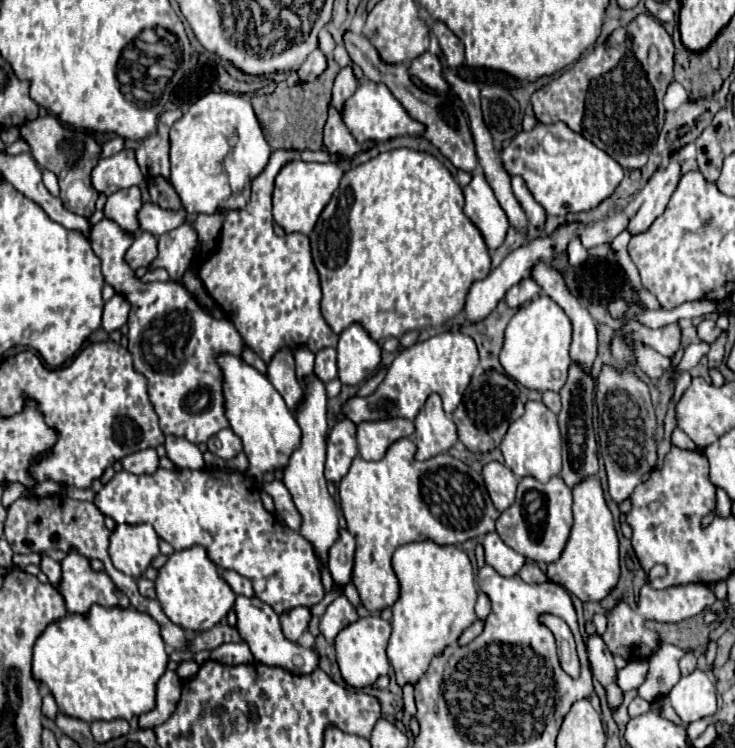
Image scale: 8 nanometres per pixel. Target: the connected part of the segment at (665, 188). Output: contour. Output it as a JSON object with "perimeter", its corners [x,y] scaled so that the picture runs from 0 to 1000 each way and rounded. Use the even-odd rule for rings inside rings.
{"perimeter":[[[912,211],[909,225],[903,230],[893,230],[873,249],[873,254],[865,257],[860,273],[868,278],[868,283],[857,291],[857,299],[852,305],[860,316],[879,310],[887,302],[887,297],[903,283],[914,257],[922,249],[925,235],[925,217],[920,211]]]}

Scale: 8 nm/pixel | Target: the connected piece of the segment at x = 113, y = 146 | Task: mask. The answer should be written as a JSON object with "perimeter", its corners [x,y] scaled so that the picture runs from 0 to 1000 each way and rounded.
{"perimeter":[[[158,182],[158,184],[147,187],[147,190],[144,190],[141,195],[139,195],[139,203],[136,203],[136,211],[150,211],[150,209],[161,206],[161,203],[163,203],[166,198],[169,198],[169,184]]]}

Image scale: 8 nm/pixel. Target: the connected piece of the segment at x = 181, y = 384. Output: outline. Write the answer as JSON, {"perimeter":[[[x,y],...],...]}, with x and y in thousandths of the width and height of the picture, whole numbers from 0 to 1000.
{"perimeter":[[[141,291],[141,294],[136,294],[133,299],[128,299],[128,302],[125,302],[125,310],[122,310],[122,324],[125,324],[125,334],[128,334],[128,340],[139,348],[139,364],[141,364],[141,372],[155,372],[152,380],[148,381],[151,381],[158,390],[169,390],[169,393],[174,396],[174,404],[180,406],[180,414],[177,414],[177,422],[174,422],[174,439],[177,439],[177,441],[174,441],[174,468],[177,468],[180,476],[182,476],[182,492],[185,492],[190,500],[196,500],[196,503],[201,505],[201,527],[204,527],[204,537],[207,537],[207,543],[210,543],[210,548],[212,548],[212,553],[215,553],[215,559],[218,559],[218,572],[220,572],[220,578],[223,578],[223,580],[248,583],[248,586],[259,588],[261,594],[283,591],[286,583],[291,583],[294,578],[299,578],[302,572],[310,570],[310,561],[307,561],[307,556],[305,556],[302,508],[299,508],[299,495],[297,495],[297,489],[294,489],[294,476],[297,476],[299,471],[310,471],[310,473],[321,473],[321,476],[327,476],[329,463],[332,463],[327,447],[321,444],[321,439],[318,439],[318,433],[316,433],[313,428],[294,428],[294,425],[286,422],[280,414],[275,414],[275,412],[264,404],[264,396],[250,385],[248,377],[229,374],[229,377],[201,377],[201,380],[196,380],[196,377],[185,374],[182,366],[180,366],[180,358],[174,358],[174,353],[169,350],[169,337],[171,337],[171,332],[180,326],[180,316],[174,316],[158,297]]]}

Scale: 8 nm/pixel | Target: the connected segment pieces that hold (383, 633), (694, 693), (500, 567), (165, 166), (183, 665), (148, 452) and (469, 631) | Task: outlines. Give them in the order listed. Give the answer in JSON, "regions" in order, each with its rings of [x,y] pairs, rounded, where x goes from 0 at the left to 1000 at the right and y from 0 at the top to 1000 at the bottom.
{"regions":[[[[501,824],[501,826],[487,826],[482,834],[473,840],[463,842],[457,856],[454,856],[454,869],[457,869],[457,885],[465,898],[465,906],[473,917],[479,920],[495,920],[506,917],[517,904],[528,901],[531,888],[525,877],[525,864],[531,853],[531,832],[520,829],[517,824]]],[[[955,896],[928,904],[909,933],[931,968],[955,963],[974,952],[974,920]]],[[[675,711],[661,714],[656,730],[661,735],[661,754],[667,754],[680,770],[702,770],[716,751],[716,746],[688,730]]],[[[248,147],[223,150],[215,160],[212,182],[199,184],[188,195],[185,214],[188,214],[188,222],[199,238],[212,238],[212,235],[229,238],[231,235],[231,211],[229,211],[231,184],[229,184],[229,176],[231,176],[234,166],[239,160],[245,160],[245,155],[248,155]]],[[[261,880],[248,882],[248,885],[245,885],[245,890],[242,890],[242,896],[239,896],[239,901],[242,901],[248,909],[261,906],[267,898],[269,898],[269,888],[267,888]]],[[[199,599],[199,602],[190,602],[190,604],[182,604],[171,612],[166,612],[166,623],[171,631],[180,631],[180,634],[210,634],[215,628],[215,607],[210,599]]],[[[648,829],[639,840],[634,840],[634,842],[629,845],[629,850],[623,853],[623,861],[626,861],[626,864],[634,864],[637,858],[642,858],[642,856],[656,845],[656,840],[659,840],[659,834],[656,834],[653,829]]]]}

